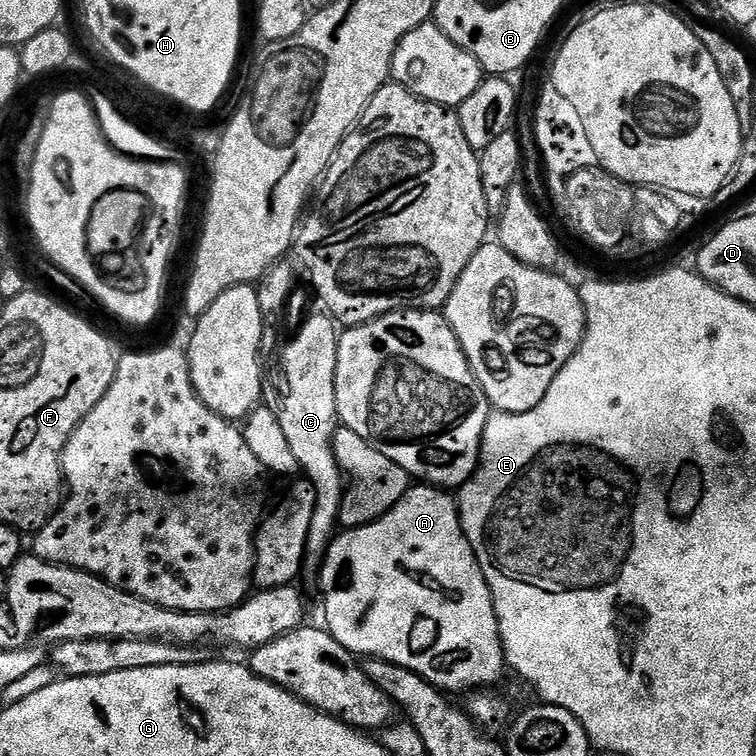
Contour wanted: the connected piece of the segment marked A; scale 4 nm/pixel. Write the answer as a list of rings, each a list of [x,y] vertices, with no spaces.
[[[412,486],[409,487],[408,493],[405,494],[401,500],[395,504],[395,506],[389,510],[384,516],[378,517],[378,519],[372,521],[371,524],[362,524],[358,528],[349,528],[341,531],[333,539],[332,543],[328,545],[328,551],[324,553],[324,559],[318,569],[318,575],[320,575],[320,592],[324,595],[324,620],[323,623],[328,629],[328,633],[338,641],[347,652],[352,653],[357,658],[371,658],[373,660],[385,660],[386,662],[394,662],[398,666],[406,666],[406,670],[414,670],[414,674],[418,674],[422,678],[426,678],[435,686],[443,690],[445,693],[453,694],[452,692],[464,692],[463,694],[471,693],[473,690],[488,690],[503,678],[505,669],[503,667],[496,668],[496,660],[498,664],[498,657],[502,652],[502,638],[500,637],[500,623],[496,617],[496,611],[494,610],[494,602],[492,601],[492,595],[490,594],[490,586],[486,582],[486,574],[482,574],[482,566],[478,566],[478,558],[474,554],[474,550],[470,546],[470,542],[466,538],[464,533],[464,527],[460,524],[460,510],[455,499],[452,500],[447,491],[441,490],[435,486]]]

